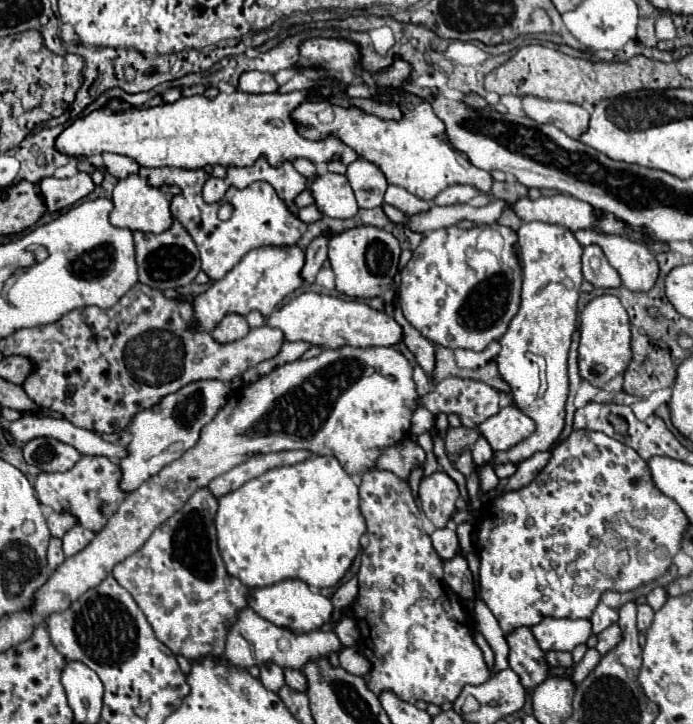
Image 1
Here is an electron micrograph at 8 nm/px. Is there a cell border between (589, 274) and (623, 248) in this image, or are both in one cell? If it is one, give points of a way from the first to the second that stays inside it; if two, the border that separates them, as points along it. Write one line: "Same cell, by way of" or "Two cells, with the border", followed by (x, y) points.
Two cells, with the border (583, 246), (594, 244), (602, 248), (610, 265), (620, 274), (622, 286)

